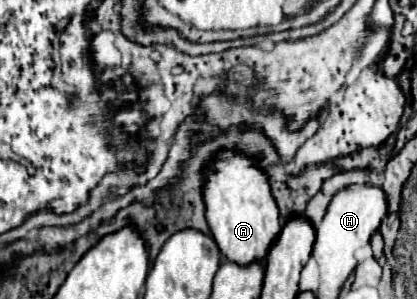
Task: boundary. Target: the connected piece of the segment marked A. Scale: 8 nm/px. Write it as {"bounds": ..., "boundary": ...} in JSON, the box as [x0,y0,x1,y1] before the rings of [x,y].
{"bounds":[203,152,281,266],"boundary":[[[221,152],[209,168],[203,200],[211,236],[221,254],[239,266],[265,262],[271,246],[281,234],[281,218],[275,200],[271,198],[267,176],[253,166],[253,160],[243,158],[237,152]]]}

